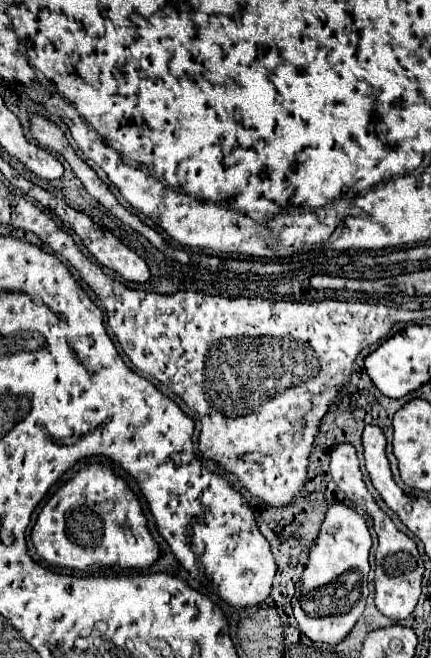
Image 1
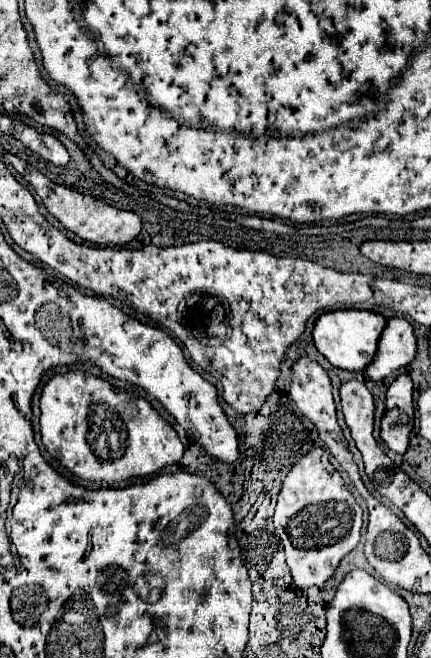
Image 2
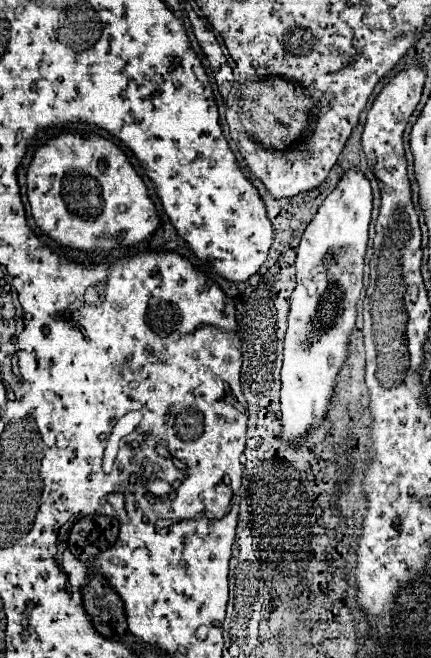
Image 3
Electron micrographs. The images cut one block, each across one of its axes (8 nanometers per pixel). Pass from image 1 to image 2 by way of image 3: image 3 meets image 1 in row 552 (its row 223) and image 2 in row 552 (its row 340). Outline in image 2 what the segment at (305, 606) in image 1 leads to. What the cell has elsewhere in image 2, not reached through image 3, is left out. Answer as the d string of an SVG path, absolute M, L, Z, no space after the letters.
M312 448L302 456L286 474L274 512L276 536L286 550L292 580L300 588L322 586L360 540L362 508L328 458L328 452L322 448Z

